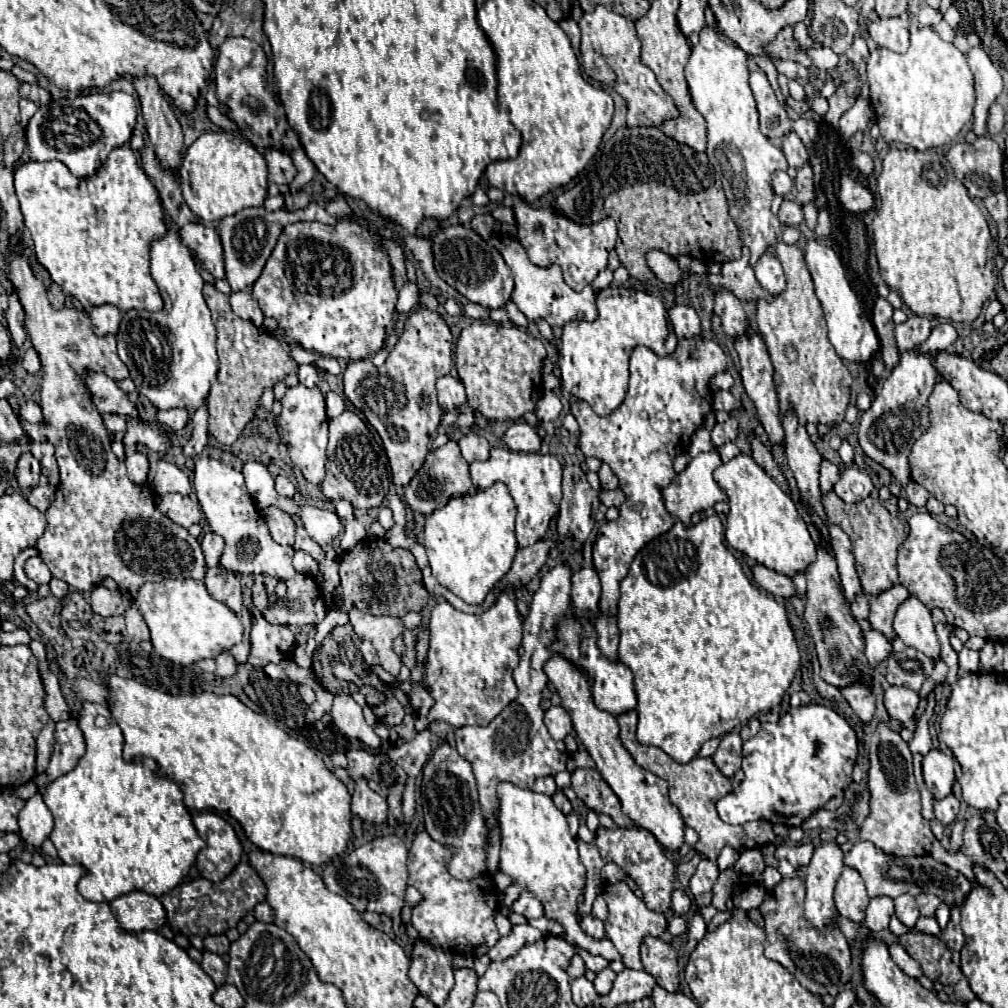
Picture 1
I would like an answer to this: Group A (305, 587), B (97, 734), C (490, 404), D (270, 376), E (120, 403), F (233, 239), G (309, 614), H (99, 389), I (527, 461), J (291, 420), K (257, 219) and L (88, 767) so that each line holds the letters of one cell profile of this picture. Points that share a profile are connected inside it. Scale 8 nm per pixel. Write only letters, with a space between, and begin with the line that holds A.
A G
B L
C
D
E H
F K
I
J

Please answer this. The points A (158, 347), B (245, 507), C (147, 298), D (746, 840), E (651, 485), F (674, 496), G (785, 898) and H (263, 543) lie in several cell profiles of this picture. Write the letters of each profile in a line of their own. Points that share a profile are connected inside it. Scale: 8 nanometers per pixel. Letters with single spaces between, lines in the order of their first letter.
A
B H
C
D
E
F
G

